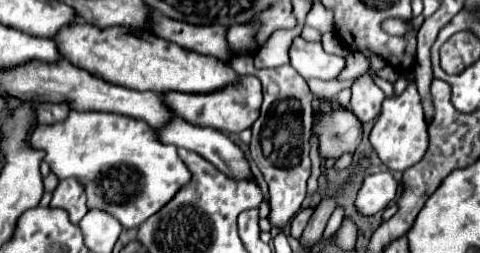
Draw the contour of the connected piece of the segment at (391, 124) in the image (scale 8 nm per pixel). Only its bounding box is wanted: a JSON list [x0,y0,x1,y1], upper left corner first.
[369,82,429,172]

